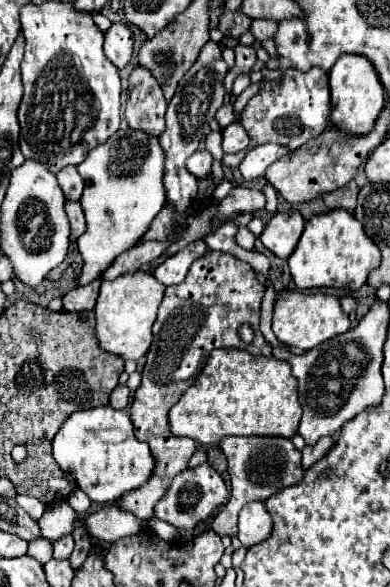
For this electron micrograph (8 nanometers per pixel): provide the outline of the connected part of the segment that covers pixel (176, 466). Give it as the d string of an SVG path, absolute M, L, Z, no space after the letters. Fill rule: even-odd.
M208 251L202 259L196 259L186 275L186 281L166 289L162 305L158 309L156 323L152 327L154 339L146 353L146 365L142 371L142 385L134 393L130 419L134 423L136 437L146 441L156 457L154 475L146 485L126 493L118 505L132 511L142 521L154 515L154 505L170 487L172 479L182 473L196 451L196 441L190 437L174 437L168 425L168 411L172 403L182 397L178 381L192 383L204 369L212 349L248 349L248 353L260 357L272 357L272 347L258 329L260 301L264 297L264 285L256 279L254 269L238 257L222 251ZM240 325L250 325L254 331L252 343L244 343L238 337Z

